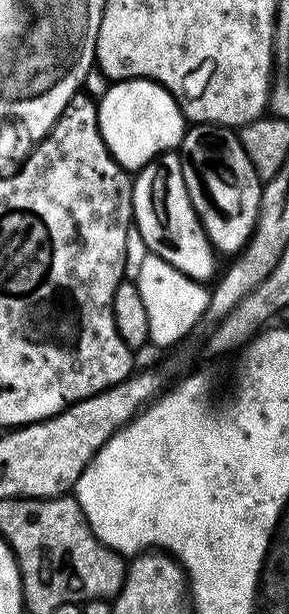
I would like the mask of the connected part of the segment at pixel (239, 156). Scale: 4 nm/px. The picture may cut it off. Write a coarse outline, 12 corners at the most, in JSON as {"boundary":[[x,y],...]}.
{"boundary":[[196,123],[178,146],[186,191],[248,193],[262,182],[239,136]]}

